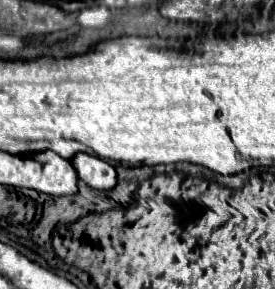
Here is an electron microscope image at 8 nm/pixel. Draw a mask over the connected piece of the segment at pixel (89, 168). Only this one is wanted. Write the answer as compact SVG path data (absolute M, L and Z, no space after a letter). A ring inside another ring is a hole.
M77 153L71 159L71 165L75 167L79 179L85 181L93 189L105 189L107 191L107 189L113 189L117 183L115 169L111 165L107 165L105 161L91 157L87 153Z

